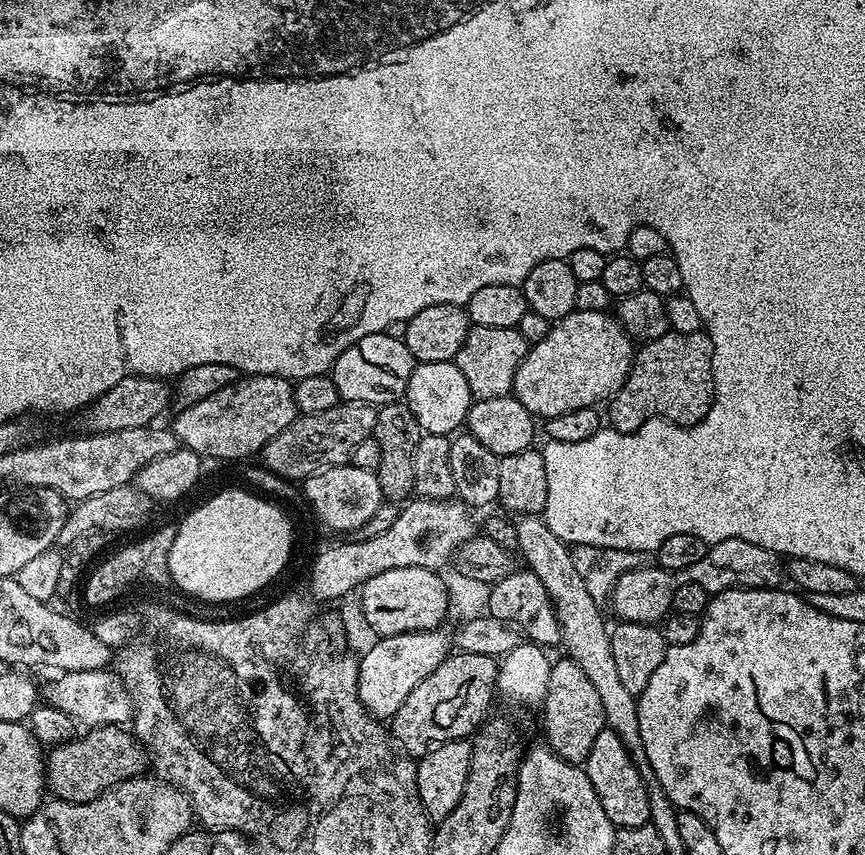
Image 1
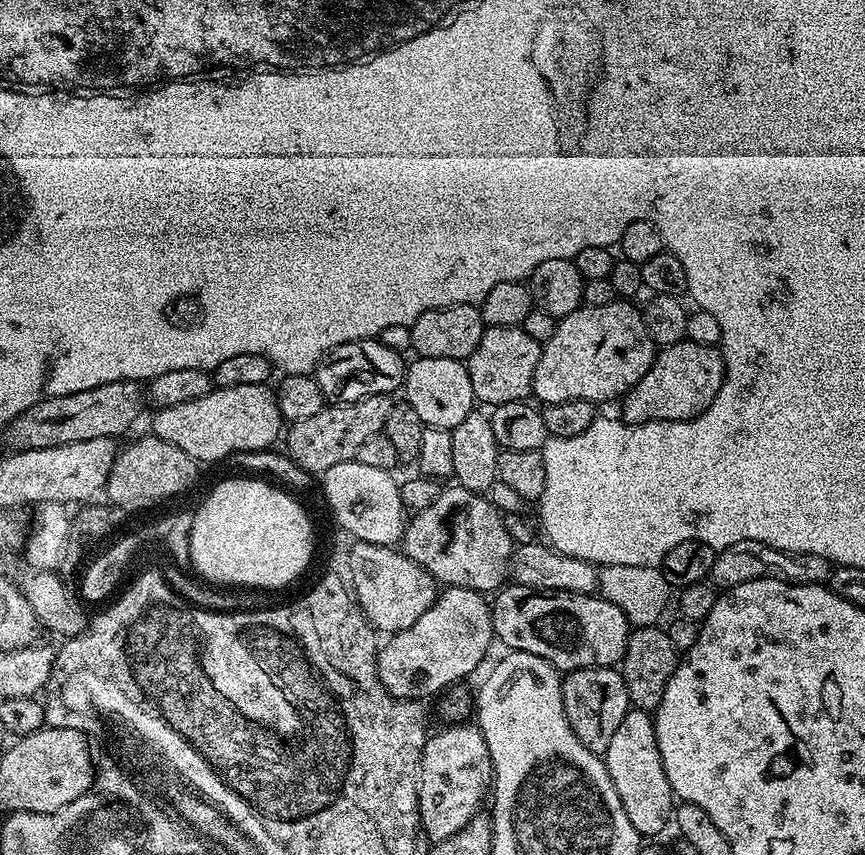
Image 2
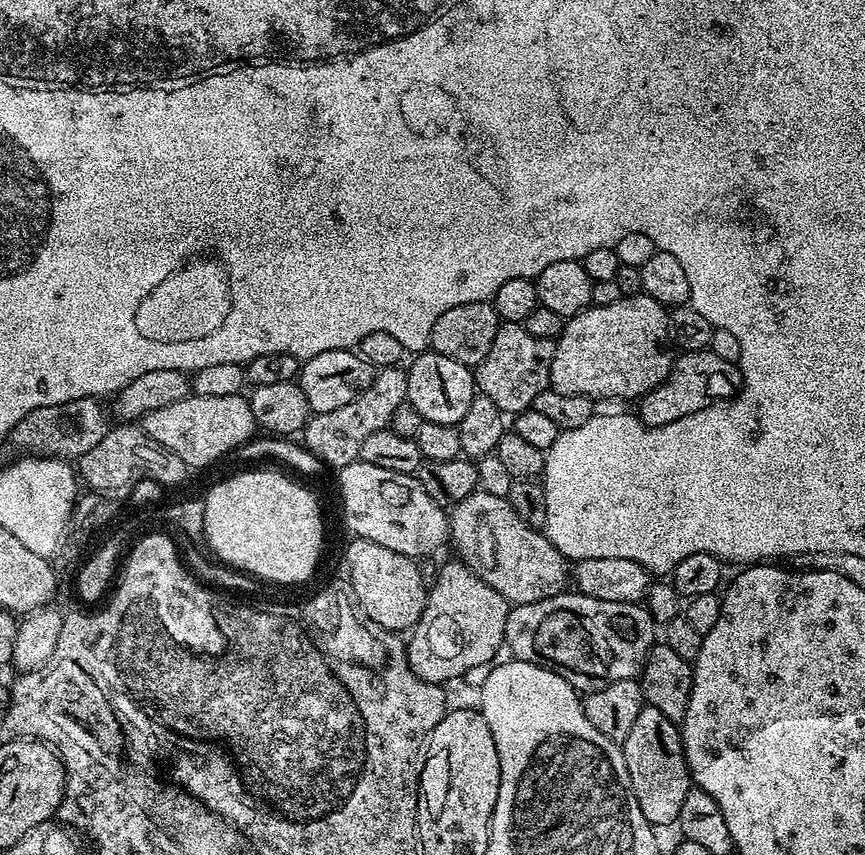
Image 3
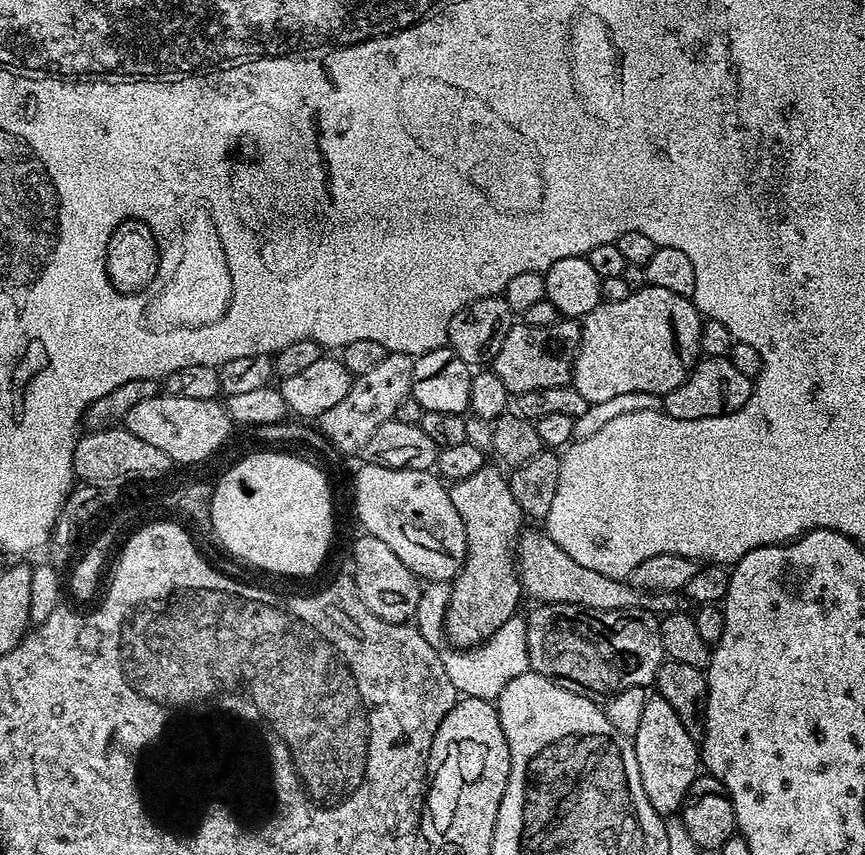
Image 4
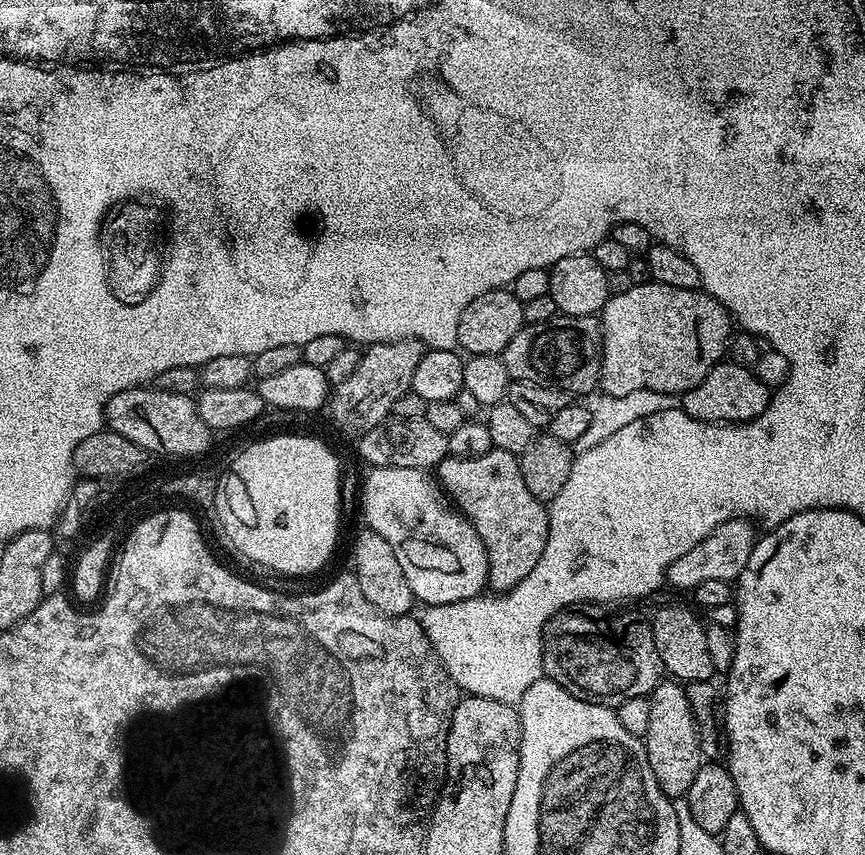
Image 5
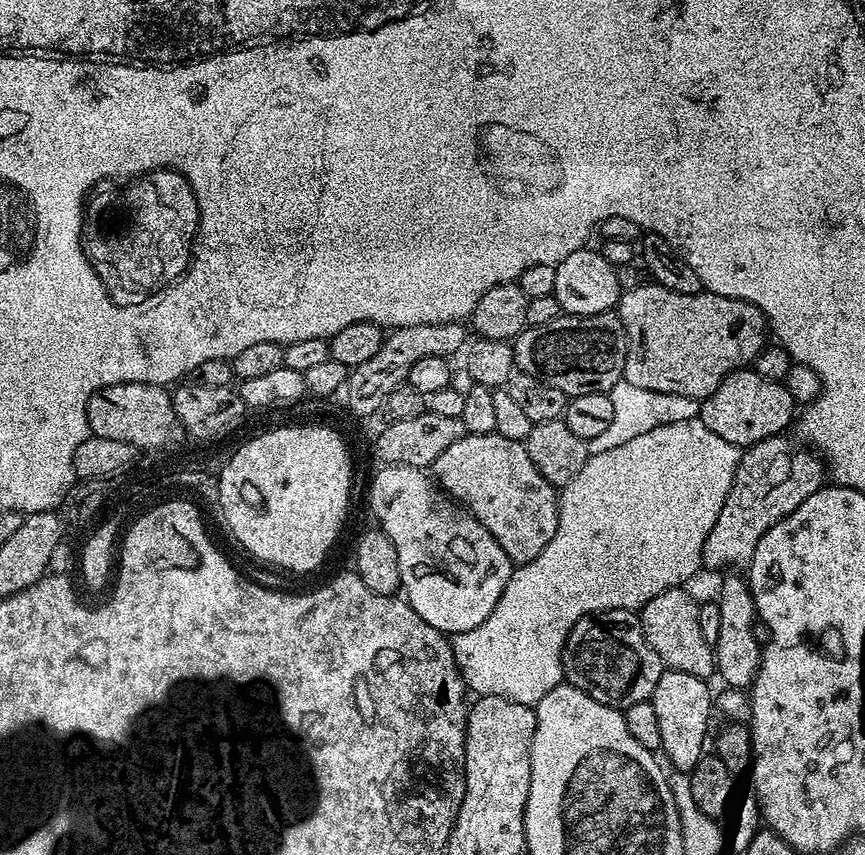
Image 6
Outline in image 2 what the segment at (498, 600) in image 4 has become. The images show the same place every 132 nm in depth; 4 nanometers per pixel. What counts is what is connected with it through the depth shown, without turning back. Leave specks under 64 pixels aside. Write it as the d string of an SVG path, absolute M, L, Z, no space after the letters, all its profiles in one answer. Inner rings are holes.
M445 587L437 595L435 602L410 626L401 632L393 632L383 641L376 657L378 666L378 678L382 686L397 700L419 700L423 701L424 696L432 696L435 692L443 690L447 684L456 684L464 680L484 660L488 647L494 644L494 633L492 631L492 610L489 601L481 593L469 588Z

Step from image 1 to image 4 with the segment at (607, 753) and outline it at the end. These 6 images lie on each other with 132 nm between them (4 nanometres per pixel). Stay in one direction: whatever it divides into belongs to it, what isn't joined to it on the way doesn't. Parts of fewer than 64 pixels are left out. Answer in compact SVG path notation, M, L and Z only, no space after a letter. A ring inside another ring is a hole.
M652 694L642 709L642 719L631 742L638 754L638 774L642 774L642 790L646 790L650 806L665 818L679 813L692 792L693 782L702 772L697 737L691 736L686 726L682 726L682 718L678 718L674 706L670 706L666 698Z

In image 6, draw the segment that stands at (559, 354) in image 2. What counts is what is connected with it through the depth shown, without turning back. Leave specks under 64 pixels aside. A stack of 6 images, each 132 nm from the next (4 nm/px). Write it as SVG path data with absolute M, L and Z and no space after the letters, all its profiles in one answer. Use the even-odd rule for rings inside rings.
M641 282L634 290L621 291L618 315L628 339L623 379L630 382L630 386L642 386L642 390L682 394L697 402L714 394L714 390L722 386L731 372L749 367L765 348L770 336L769 320L762 310L758 310L758 306L750 302L726 298L707 290L701 290L698 294L678 294L655 282Z

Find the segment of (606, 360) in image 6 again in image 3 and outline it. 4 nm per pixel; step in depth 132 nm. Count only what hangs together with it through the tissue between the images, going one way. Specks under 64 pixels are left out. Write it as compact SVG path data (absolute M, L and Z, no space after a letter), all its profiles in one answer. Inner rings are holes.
M501 323L498 334L494 334L490 354L474 368L479 395L490 398L506 414L525 412L532 407L534 398L550 387L550 362L554 362L555 349L555 340L534 338L523 324Z

